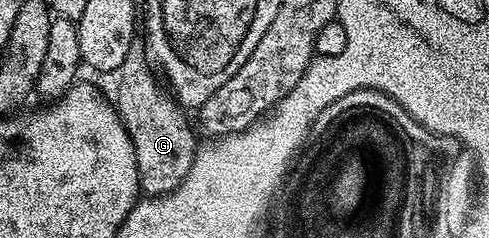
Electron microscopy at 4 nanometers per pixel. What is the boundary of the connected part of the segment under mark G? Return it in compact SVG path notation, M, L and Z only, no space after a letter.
M158 78L145 83L145 87L139 87L138 93L129 89L116 90L114 94L114 106L129 136L130 150L135 153L142 194L147 197L169 194L193 165L197 138L187 124L188 112L164 90Z

